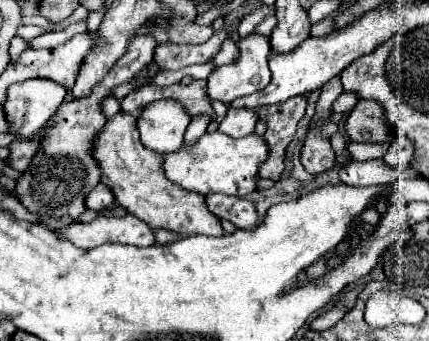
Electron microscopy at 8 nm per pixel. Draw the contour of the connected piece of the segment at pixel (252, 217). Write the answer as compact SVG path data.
M209 195L205 197L207 209L219 217L231 221L237 229L253 231L259 225L259 215L255 205L249 199L233 197L233 195Z

